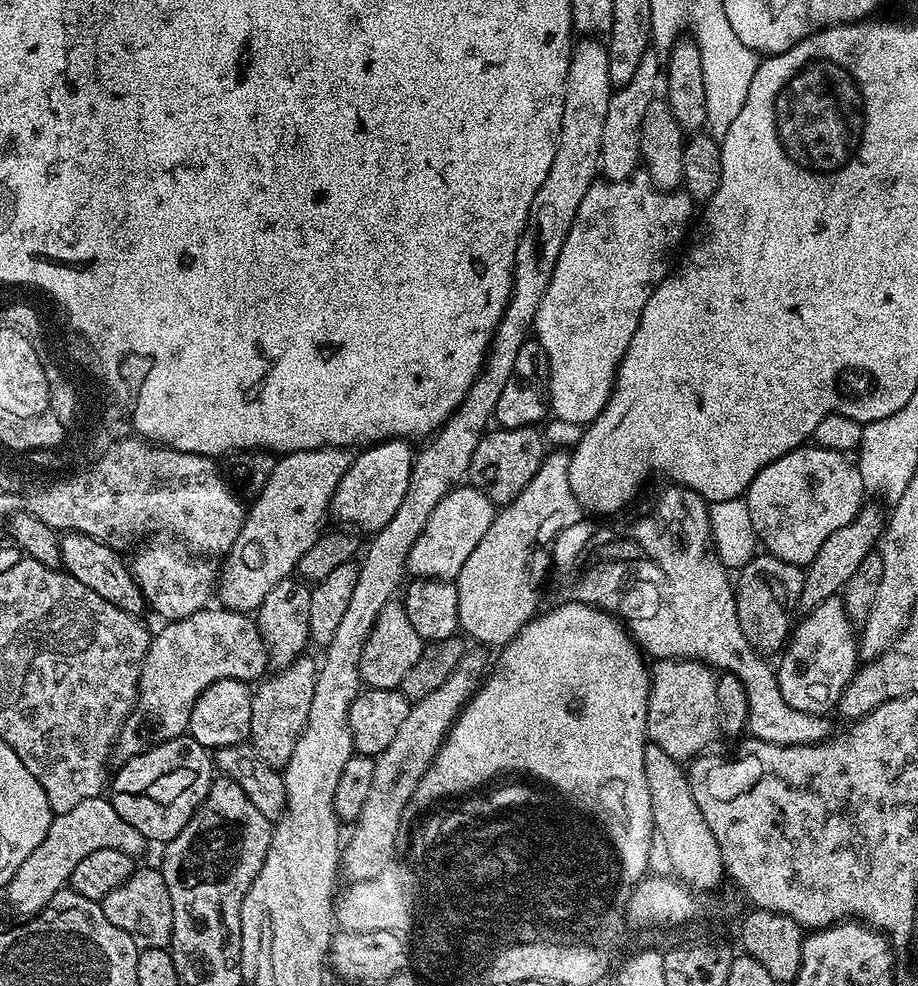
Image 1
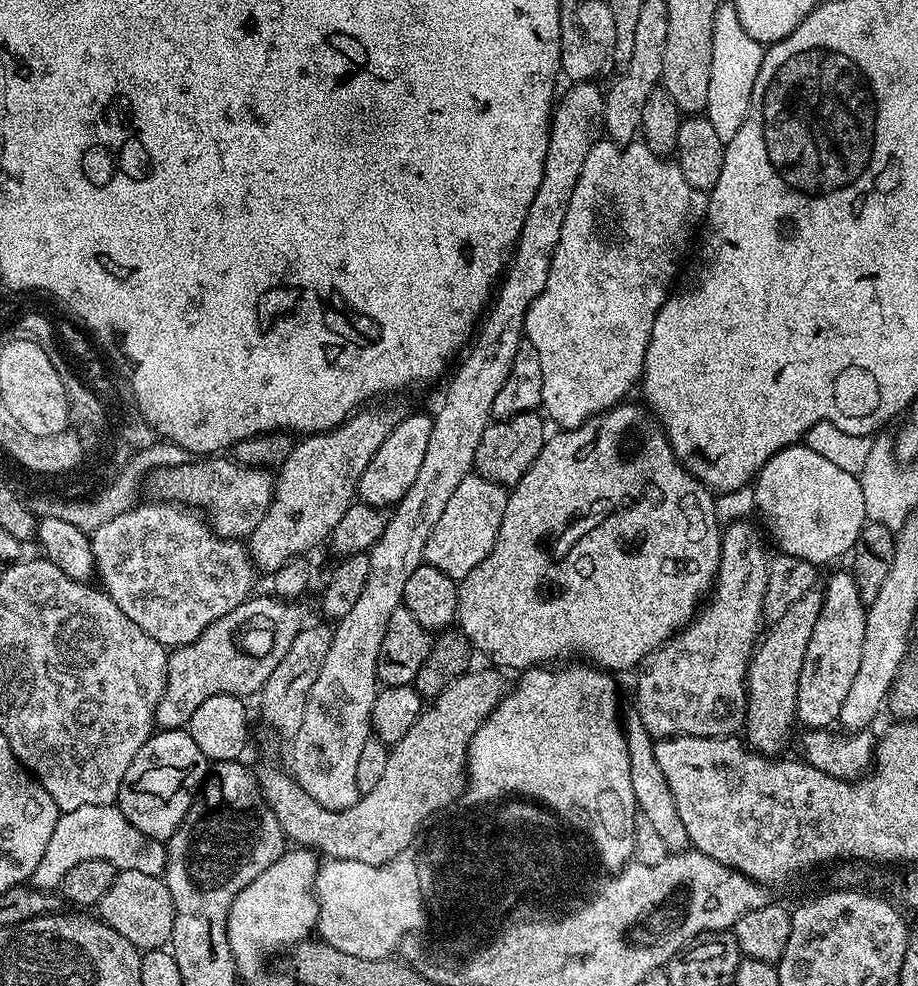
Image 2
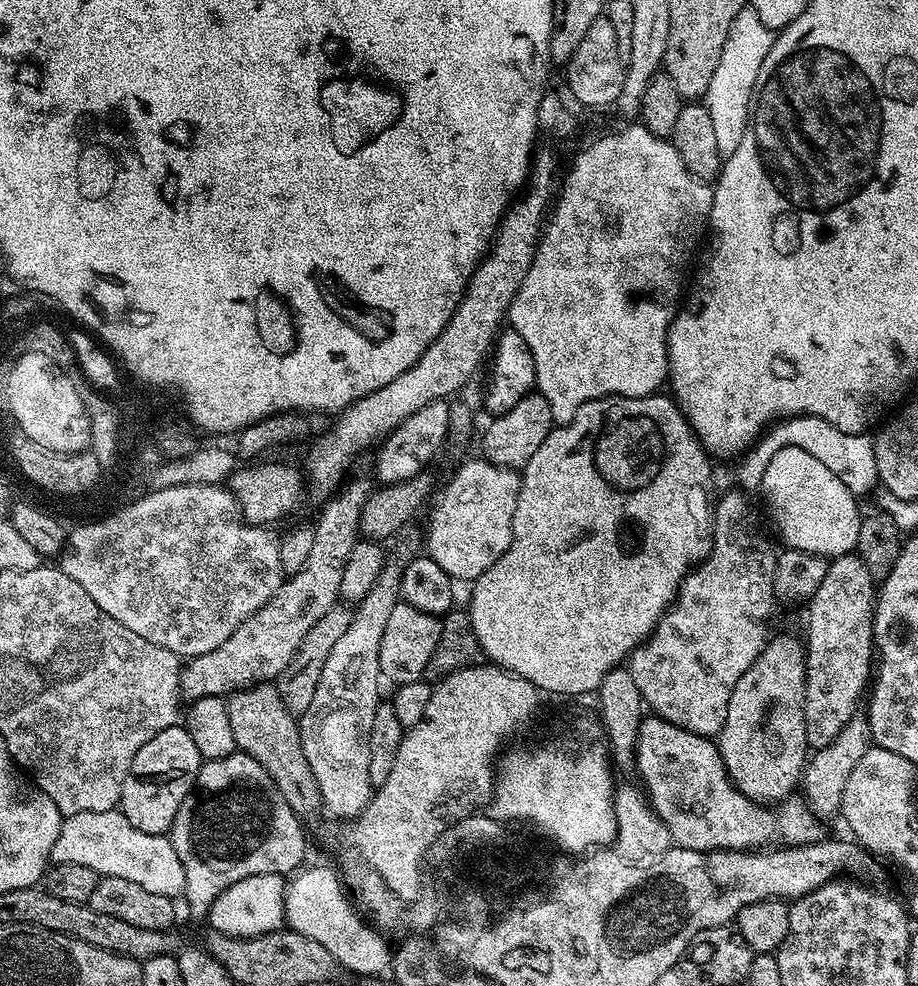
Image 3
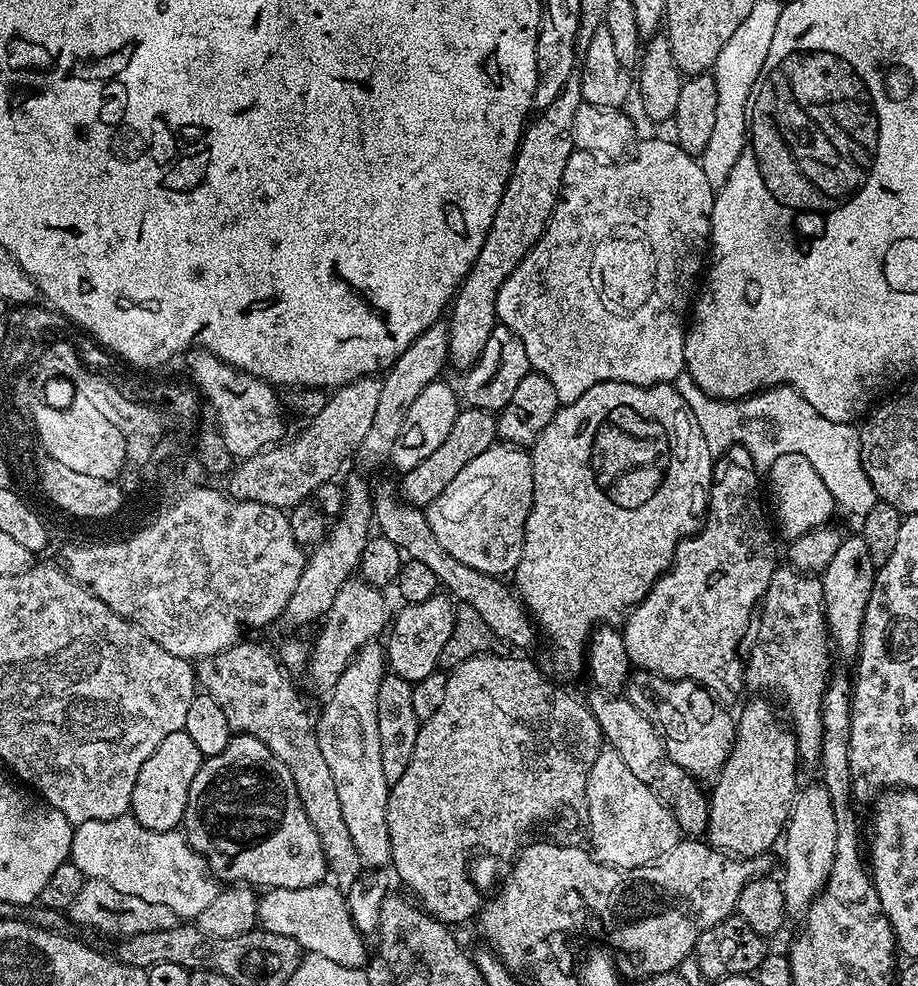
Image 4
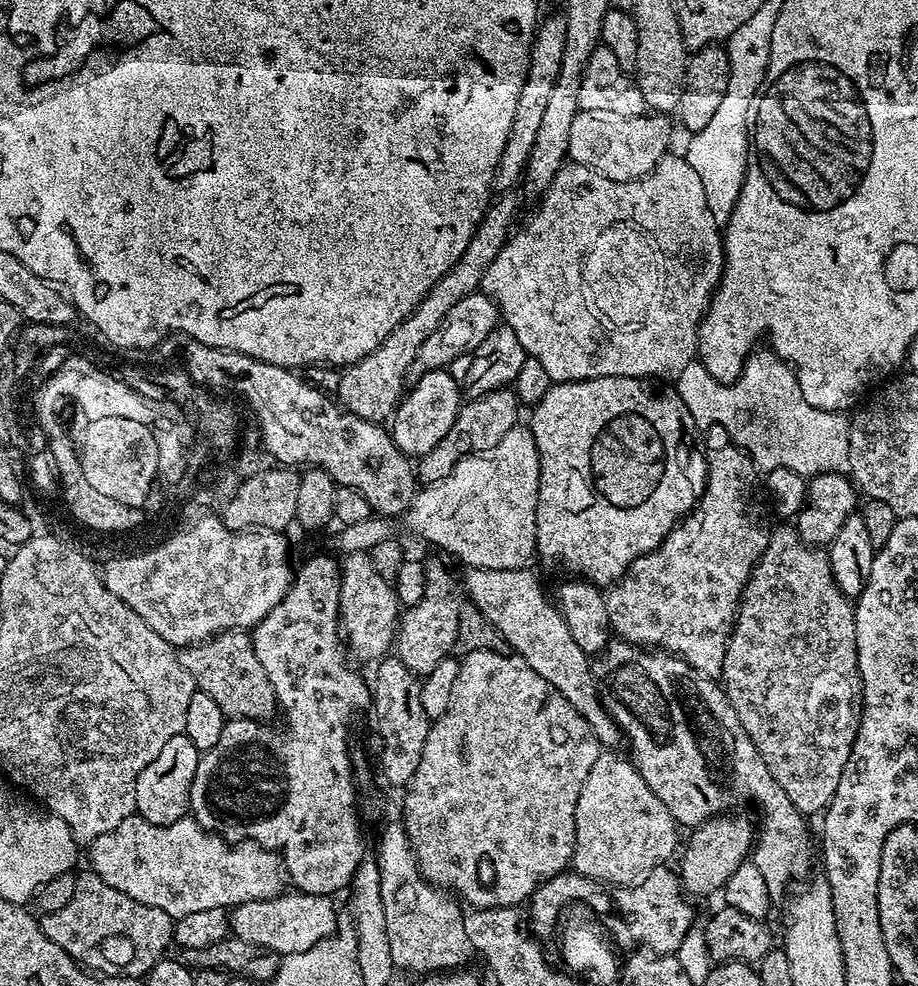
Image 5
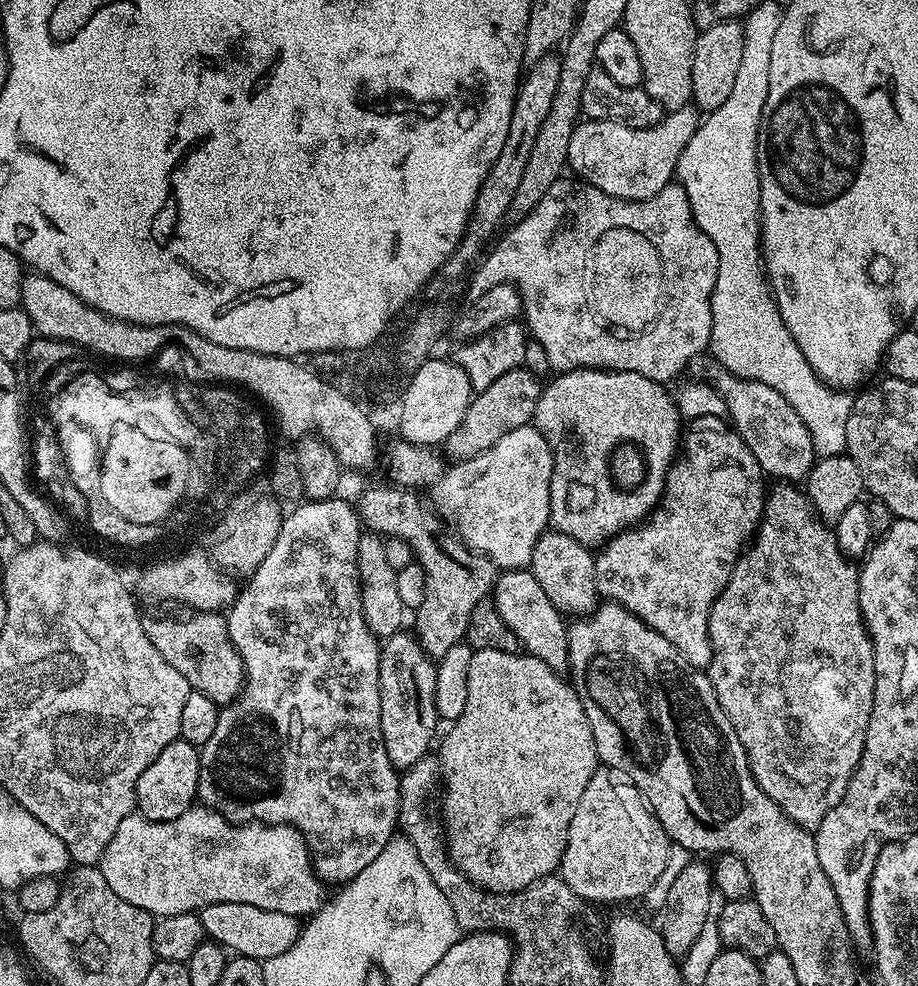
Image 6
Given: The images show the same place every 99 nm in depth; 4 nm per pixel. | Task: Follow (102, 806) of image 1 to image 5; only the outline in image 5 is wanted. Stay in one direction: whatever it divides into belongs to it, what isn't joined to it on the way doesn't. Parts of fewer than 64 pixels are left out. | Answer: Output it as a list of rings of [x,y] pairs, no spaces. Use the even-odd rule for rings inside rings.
[[[134,814],[126,818],[122,826],[91,841],[89,848],[92,848],[88,852],[89,858],[92,859],[91,871],[96,872],[98,878],[106,882],[106,886],[122,890],[122,894],[126,894],[126,898],[134,898],[134,902],[158,906],[158,910],[166,910],[166,914],[173,918],[198,914],[198,910],[215,907],[231,910],[242,902],[269,900],[281,895],[286,888],[286,873],[277,853],[260,848],[254,842],[230,844],[221,836],[215,836],[205,830],[191,815],[182,817],[178,822],[151,824],[139,814]]]

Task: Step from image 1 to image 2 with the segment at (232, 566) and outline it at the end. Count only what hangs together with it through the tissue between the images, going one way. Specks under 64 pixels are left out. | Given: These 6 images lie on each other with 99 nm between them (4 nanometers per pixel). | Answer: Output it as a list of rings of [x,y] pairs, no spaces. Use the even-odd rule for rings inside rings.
[[[384,402],[361,407],[344,423],[339,424],[337,428],[331,428],[329,432],[314,432],[293,443],[290,458],[286,458],[286,462],[282,462],[282,466],[275,473],[276,489],[272,495],[270,510],[266,510],[266,518],[262,518],[258,526],[254,526],[252,535],[246,541],[247,553],[261,573],[273,574],[280,567],[286,566],[291,559],[303,557],[310,553],[308,551],[311,548],[318,547],[323,540],[325,543],[331,537],[342,514],[346,514],[348,507],[357,499],[362,470],[370,466],[370,458],[378,454],[378,446],[386,442],[386,438],[406,415],[406,409],[400,404],[380,403]]]

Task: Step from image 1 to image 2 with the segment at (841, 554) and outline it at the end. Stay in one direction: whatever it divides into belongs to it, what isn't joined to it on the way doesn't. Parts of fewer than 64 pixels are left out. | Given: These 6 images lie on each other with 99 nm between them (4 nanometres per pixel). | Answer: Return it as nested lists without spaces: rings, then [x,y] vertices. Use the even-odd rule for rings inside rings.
[[[823,591],[807,592],[782,618],[771,621],[772,628],[763,633],[757,643],[752,659],[748,661],[748,675],[746,677],[746,711],[742,716],[743,739],[754,752],[761,752],[764,756],[779,757],[780,752],[788,744],[792,736],[792,724],[797,723],[796,703],[798,702],[798,678],[802,678],[802,662],[806,662],[806,646],[810,646],[810,634],[814,634],[814,622],[818,622],[818,614],[824,605]]]

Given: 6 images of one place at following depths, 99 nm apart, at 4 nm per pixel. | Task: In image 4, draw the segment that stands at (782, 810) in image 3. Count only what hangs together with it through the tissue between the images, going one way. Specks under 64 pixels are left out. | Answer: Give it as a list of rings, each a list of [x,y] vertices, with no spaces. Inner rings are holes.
[[[592,690],[586,696],[588,709],[594,714],[600,732],[604,735],[607,747],[618,752],[630,771],[644,782],[657,795],[670,814],[676,819],[679,831],[684,834],[700,834],[708,827],[709,797],[699,788],[697,777],[691,776],[682,766],[675,764],[664,748],[664,741],[660,733],[626,698],[617,698],[615,695],[599,690]]]

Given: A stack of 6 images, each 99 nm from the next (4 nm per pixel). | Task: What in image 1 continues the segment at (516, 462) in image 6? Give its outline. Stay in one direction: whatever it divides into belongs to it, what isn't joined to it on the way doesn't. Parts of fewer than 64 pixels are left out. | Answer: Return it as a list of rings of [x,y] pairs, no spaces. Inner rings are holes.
[[[471,486],[453,488],[444,495],[442,502],[438,502],[438,506],[434,506],[430,522],[426,522],[422,534],[418,534],[418,542],[414,542],[408,555],[407,571],[421,580],[455,581],[474,546],[482,542],[482,534],[490,530],[490,522],[497,511],[497,505],[492,504],[481,489]]]

